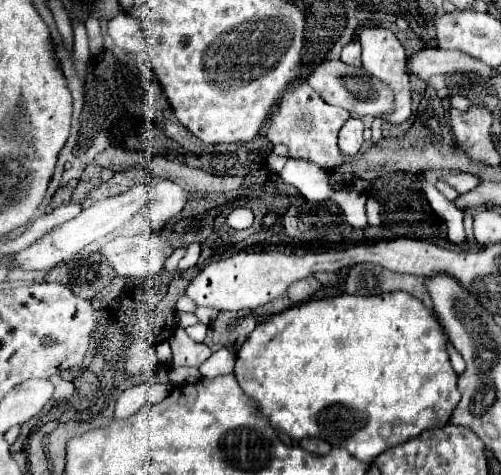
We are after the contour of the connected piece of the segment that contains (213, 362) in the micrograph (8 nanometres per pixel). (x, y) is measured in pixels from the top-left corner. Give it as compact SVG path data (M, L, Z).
M218 350L204 364L200 364L198 370L204 378L216 378L222 374L230 374L234 370L234 360L236 360L236 356L232 352Z

